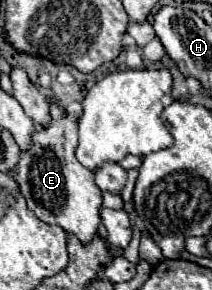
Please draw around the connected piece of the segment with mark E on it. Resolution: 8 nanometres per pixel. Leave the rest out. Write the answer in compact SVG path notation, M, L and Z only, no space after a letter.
M54 98L50 100L50 116L52 116L50 124L38 128L34 132L32 146L26 152L22 152L18 168L16 168L16 180L20 184L22 194L28 200L30 210L40 220L44 220L46 224L58 224L68 234L76 234L82 242L90 242L94 238L94 234L98 232L98 226L102 224L102 218L100 218L102 190L94 184L94 172L90 172L88 168L82 168L82 164L78 164L76 156L74 156L74 148L78 146L78 118L70 116Z

